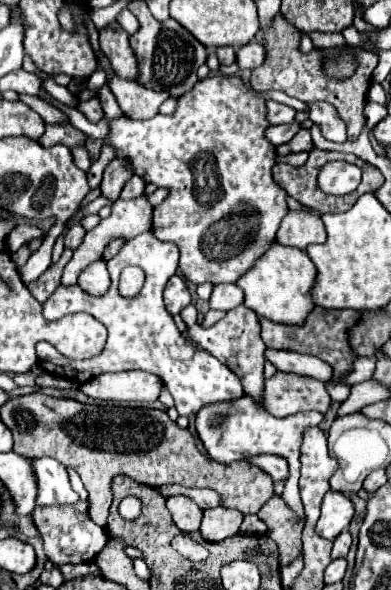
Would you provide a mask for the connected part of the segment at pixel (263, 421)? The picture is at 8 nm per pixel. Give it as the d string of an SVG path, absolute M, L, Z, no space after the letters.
M242 396L232 402L220 402L220 404L210 404L204 406L196 414L196 430L198 436L208 452L208 456L220 464L232 464L236 460L260 456L260 454L276 454L288 460L289 477L286 480L282 498L288 504L288 508L304 520L304 508L300 502L300 447L302 444L302 430L306 426L318 426L324 420L320 412L302 412L286 416L286 418L276 418L270 416L266 410L258 408L252 398Z

